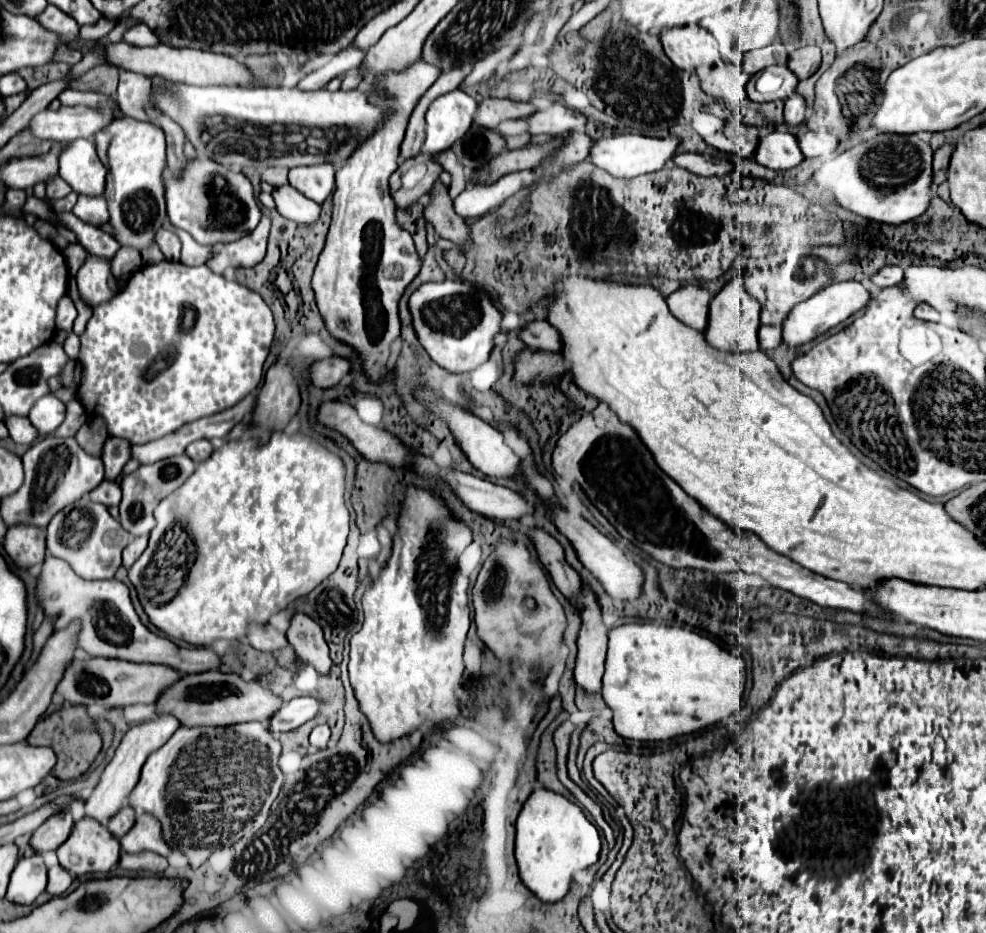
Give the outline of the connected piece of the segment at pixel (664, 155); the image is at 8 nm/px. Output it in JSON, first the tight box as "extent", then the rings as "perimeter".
{"extent":[591,134,679,178],"perimeter":[[[621,134],[613,138],[601,138],[591,148],[591,160],[599,168],[607,170],[611,176],[617,178],[633,178],[647,172],[661,170],[675,154],[677,154],[679,138],[667,136],[667,138],[649,138],[649,136],[633,136],[633,134]]]}

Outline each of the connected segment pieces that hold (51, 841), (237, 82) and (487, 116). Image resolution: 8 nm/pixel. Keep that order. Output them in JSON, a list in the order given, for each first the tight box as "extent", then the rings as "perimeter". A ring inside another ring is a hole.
[{"extent":[29,812,73,854],"perimeter":[[[69,812],[55,814],[33,832],[29,844],[39,854],[47,850],[57,850],[69,838],[71,828],[73,828],[73,818]]]},{"extent":[107,42,253,86],"perimeter":[[[119,42],[107,48],[107,62],[113,66],[123,66],[131,72],[139,72],[143,76],[161,76],[165,80],[195,84],[195,86],[213,86],[213,84],[233,84],[233,86],[247,86],[253,82],[251,72],[231,56],[221,56],[213,52],[201,52],[191,48],[169,48],[165,44],[153,48],[137,48],[127,42]]]},{"extent":[473,98,535,128],"perimeter":[[[485,98],[477,104],[477,116],[473,124],[481,124],[485,128],[497,128],[499,122],[509,118],[527,118],[535,110],[529,104],[513,102],[513,100],[499,100],[499,98]]]}]

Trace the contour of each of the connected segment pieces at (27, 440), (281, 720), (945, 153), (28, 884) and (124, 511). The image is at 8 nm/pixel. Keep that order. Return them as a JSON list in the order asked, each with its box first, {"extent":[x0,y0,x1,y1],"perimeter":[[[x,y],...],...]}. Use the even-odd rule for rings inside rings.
[{"extent":[5,416,37,444],"perimeter":[[[7,416],[5,424],[9,428],[9,436],[17,444],[33,444],[37,440],[37,430],[31,426],[27,416]]]},{"extent":[269,696,321,734],"perimeter":[[[311,696],[293,698],[291,702],[285,702],[279,708],[279,712],[275,712],[269,718],[269,730],[273,734],[295,730],[301,724],[305,724],[307,720],[311,720],[317,714],[317,708],[319,706],[321,706],[321,702],[317,698],[311,698]]]},{"extent":[933,144,953,184],"perimeter":[[[949,144],[935,150],[935,156],[933,156],[933,172],[935,172],[933,180],[935,180],[935,184],[941,184],[947,180],[947,168],[949,168],[951,152],[953,152],[953,146],[949,146]]]},{"extent":[5,854,47,904],"perimeter":[[[39,854],[21,858],[11,874],[11,882],[5,900],[13,904],[33,904],[35,898],[45,892],[47,868]]]},{"extent":[119,454,195,536],"perimeter":[[[181,454],[181,456],[165,458],[165,460],[155,462],[155,464],[143,464],[139,470],[127,474],[121,480],[121,490],[123,490],[123,500],[119,504],[119,522],[121,522],[121,526],[133,536],[149,534],[155,528],[153,510],[157,508],[157,504],[165,496],[175,492],[193,472],[195,472],[195,462],[189,456]]]}]

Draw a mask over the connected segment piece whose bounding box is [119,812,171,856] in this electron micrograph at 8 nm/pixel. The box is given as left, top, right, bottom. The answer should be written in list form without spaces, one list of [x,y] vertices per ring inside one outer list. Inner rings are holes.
[[[145,812],[137,814],[135,826],[119,842],[121,842],[121,848],[131,854],[143,852],[143,850],[151,850],[161,856],[171,854],[169,844],[165,844],[165,840],[161,840],[161,824],[157,824],[157,818],[145,814]]]

